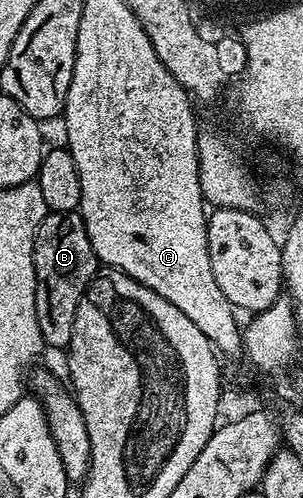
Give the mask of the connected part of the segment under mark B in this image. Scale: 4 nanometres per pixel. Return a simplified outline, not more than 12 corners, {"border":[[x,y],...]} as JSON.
{"border":[[81,212],[34,232],[36,323],[65,350],[100,269]]}

